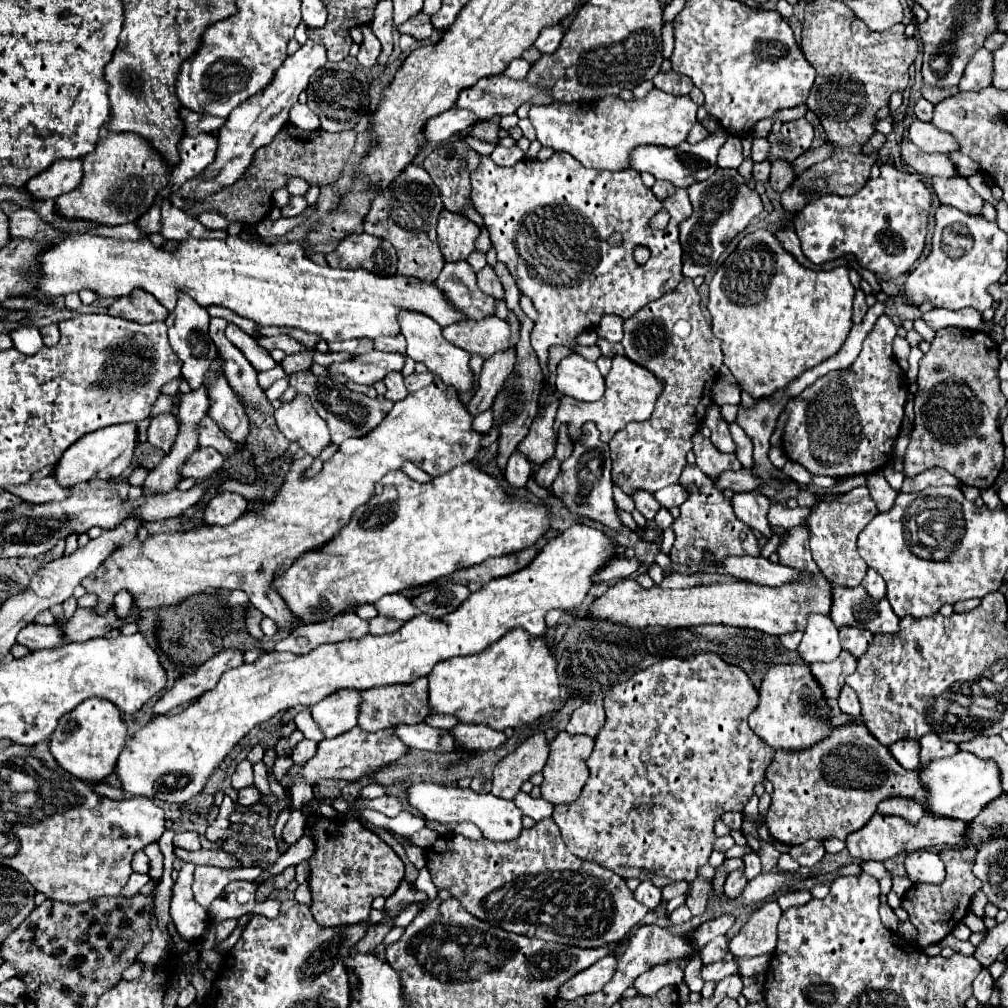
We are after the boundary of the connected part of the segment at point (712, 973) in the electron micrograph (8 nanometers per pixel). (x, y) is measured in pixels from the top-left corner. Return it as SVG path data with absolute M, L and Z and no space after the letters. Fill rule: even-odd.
M736 959L718 961L718 963L712 963L712 965L706 965L706 967L702 967L702 971L700 971L700 975L702 975L704 981L720 981L720 979L730 977L730 975L734 975L734 973L740 973Z

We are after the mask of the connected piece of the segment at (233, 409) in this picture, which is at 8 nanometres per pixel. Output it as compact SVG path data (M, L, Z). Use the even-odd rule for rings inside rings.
M220 375L216 383L210 383L208 395L210 411L206 411L206 415L218 423L220 431L224 431L234 443L238 443L238 449L242 449L250 433L248 415L238 397L234 397L234 391L230 389L224 375Z

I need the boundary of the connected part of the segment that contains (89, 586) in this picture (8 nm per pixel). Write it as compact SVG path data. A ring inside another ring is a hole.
M436 377L434 381L410 393L404 401L394 403L384 421L368 435L346 439L314 477L308 479L304 475L308 469L306 457L296 459L270 503L248 509L238 521L226 527L202 523L184 533L148 535L144 543L136 537L130 543L118 545L98 571L82 581L86 593L98 597L96 613L106 613L118 591L128 591L138 609L160 609L180 605L206 589L242 589L250 603L280 629L302 625L286 611L286 603L278 599L276 591L268 587L276 569L288 569L304 551L332 539L348 523L352 511L370 499L376 481L388 471L402 469L404 461L412 461L428 475L438 477L472 461L480 451L484 435L472 429L472 417L458 401L458 391L446 387Z

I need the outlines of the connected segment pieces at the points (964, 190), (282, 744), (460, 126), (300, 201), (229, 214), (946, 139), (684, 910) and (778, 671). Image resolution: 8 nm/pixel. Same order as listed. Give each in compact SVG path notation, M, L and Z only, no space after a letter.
M934 177L932 179L934 191L942 205L950 205L960 209L966 215L980 215L982 213L982 197L968 185L964 177Z
M296 729L290 737L280 739L274 748L277 756L291 755L294 747L296 747L302 739L304 739L304 736L299 729Z
M452 107L452 109L432 117L424 127L424 135L426 135L428 143L442 143L442 141L448 141L450 137L470 129L474 123L478 123L478 117L472 111Z
M292 195L292 197L290 197L290 203L282 209L282 217L296 217L296 215L300 215L306 207L308 207L308 203L306 203L304 197Z
M286 125L270 145L256 151L252 165L248 167L246 175L232 187L226 187L214 195L208 195L204 203L192 205L186 213L192 217L198 217L202 211L218 211L222 213L230 223L242 221L244 225L252 227L258 225L272 207L272 193L276 189L286 187L290 177L302 177L310 185L326 185L334 183L346 159L352 153L356 135L354 131L342 131L342 133L326 133L322 129L316 131L302 131L292 125Z
M914 121L908 129L908 137L914 145L918 145L922 151L926 153L950 153L950 151L958 151L958 141L938 129L934 123L922 123L922 121Z
M680 905L678 909L674 909L674 911L670 913L670 921L676 923L676 925L686 923L686 921L690 921L690 919L692 919L692 915L690 915L690 909L688 909L686 905Z
M782 663L770 667L762 677L762 683L758 687L758 697L760 697L758 707L754 707L754 711L750 713L748 725L772 749L800 751L822 741L824 737L830 735L830 731L836 729L828 721L830 711L826 707L822 689L814 681L806 665Z

